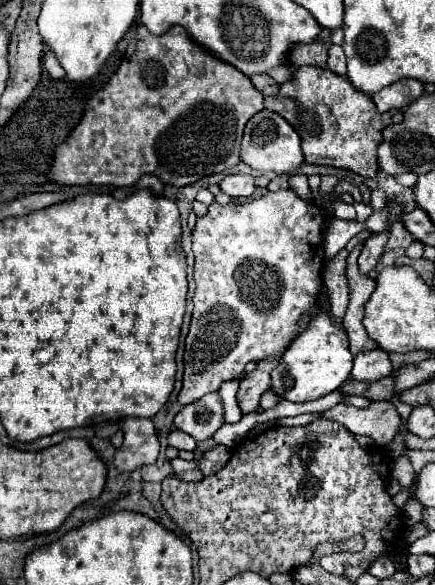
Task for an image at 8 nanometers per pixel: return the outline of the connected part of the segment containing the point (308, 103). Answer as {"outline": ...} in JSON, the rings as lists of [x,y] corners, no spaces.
{"outline":[[[313,66],[297,68],[295,78],[285,82],[279,88],[277,96],[265,98],[265,108],[283,116],[297,130],[297,134],[301,136],[301,148],[305,154],[305,162],[317,164],[317,166],[345,168],[345,170],[351,170],[363,178],[377,176],[377,170],[379,170],[377,146],[381,144],[381,138],[383,138],[381,130],[389,124],[401,122],[401,118],[403,118],[403,114],[399,110],[391,110],[389,114],[379,114],[373,100],[367,94],[359,94],[345,76],[333,74],[331,70],[325,70],[325,68],[313,68]]]}

